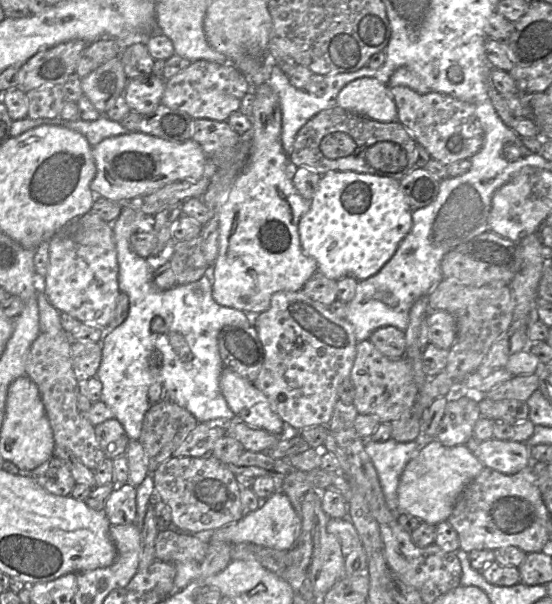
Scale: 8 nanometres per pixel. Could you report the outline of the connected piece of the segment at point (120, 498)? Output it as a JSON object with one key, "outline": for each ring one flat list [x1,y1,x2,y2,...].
{"outline":[[129,482,118,484,103,509,111,525,136,523,136,487]]}

